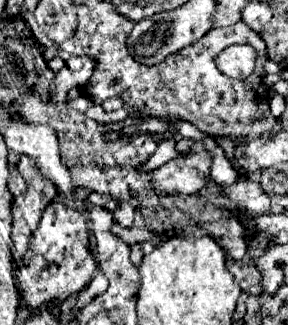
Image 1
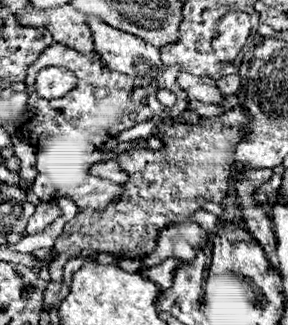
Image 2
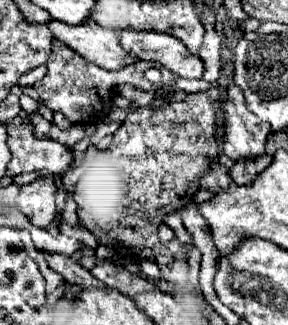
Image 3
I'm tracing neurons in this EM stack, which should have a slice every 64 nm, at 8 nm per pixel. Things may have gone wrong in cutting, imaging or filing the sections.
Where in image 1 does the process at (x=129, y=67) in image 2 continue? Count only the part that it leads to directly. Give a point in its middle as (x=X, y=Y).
(x=151, y=41)

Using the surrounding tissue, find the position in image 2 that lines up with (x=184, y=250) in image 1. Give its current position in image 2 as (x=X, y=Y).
(x=103, y=270)

